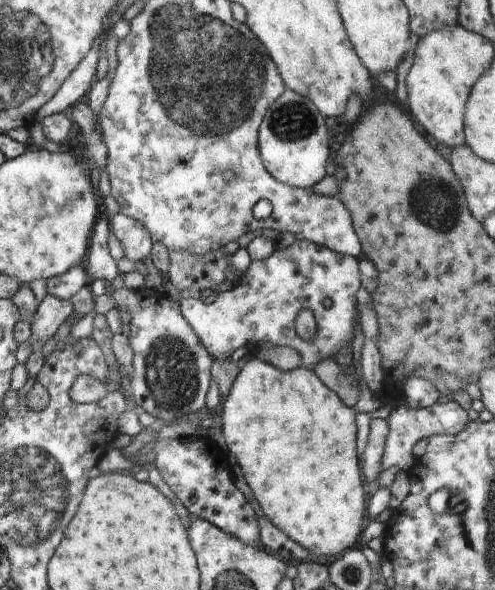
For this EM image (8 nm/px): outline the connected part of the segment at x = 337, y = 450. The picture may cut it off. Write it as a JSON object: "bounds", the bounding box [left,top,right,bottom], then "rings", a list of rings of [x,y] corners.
{"bounds":[220,356,365,557],"rings":[[[258,356],[240,369],[221,403],[220,429],[264,516],[315,557],[333,557],[345,549],[351,550],[362,532],[361,524],[365,517],[354,409],[343,404],[342,399],[315,375],[314,370],[301,365],[291,371],[281,371]]]}

